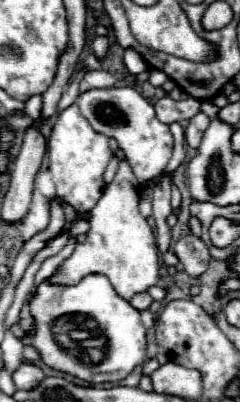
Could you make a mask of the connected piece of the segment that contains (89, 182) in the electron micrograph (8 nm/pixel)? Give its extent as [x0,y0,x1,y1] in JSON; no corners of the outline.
[48,105,112,213]

